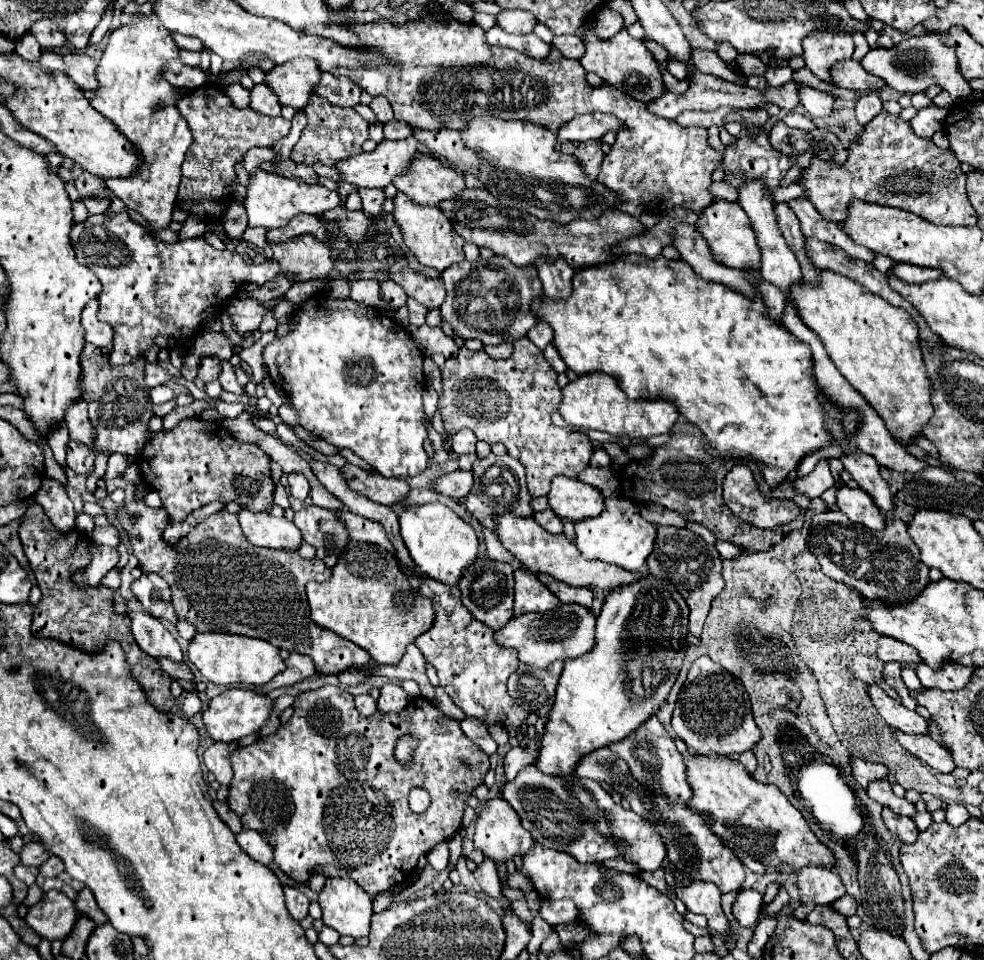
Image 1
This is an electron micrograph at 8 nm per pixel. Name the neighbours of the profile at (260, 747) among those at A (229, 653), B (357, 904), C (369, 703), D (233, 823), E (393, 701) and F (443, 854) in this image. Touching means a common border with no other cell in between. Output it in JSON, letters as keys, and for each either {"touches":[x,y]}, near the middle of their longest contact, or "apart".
{"A":"apart","B":{"touches":[355,883]},"C":{"touches":[359,711]},"D":{"touches":[235,813]},"E":{"touches":[395,712]},"F":{"touches":[435,846]}}

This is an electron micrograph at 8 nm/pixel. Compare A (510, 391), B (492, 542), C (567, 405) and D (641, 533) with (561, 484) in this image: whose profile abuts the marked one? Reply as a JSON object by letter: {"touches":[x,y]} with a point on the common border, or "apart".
{"A":{"touches":[556,475]},"B":"apart","C":"apart","D":{"touches":[596,515]}}

